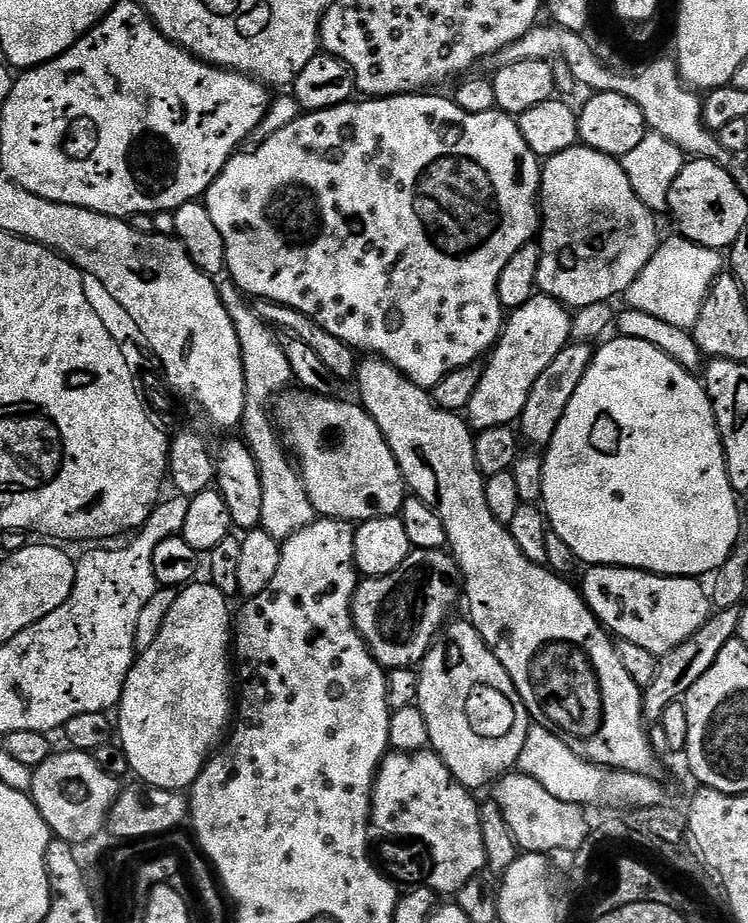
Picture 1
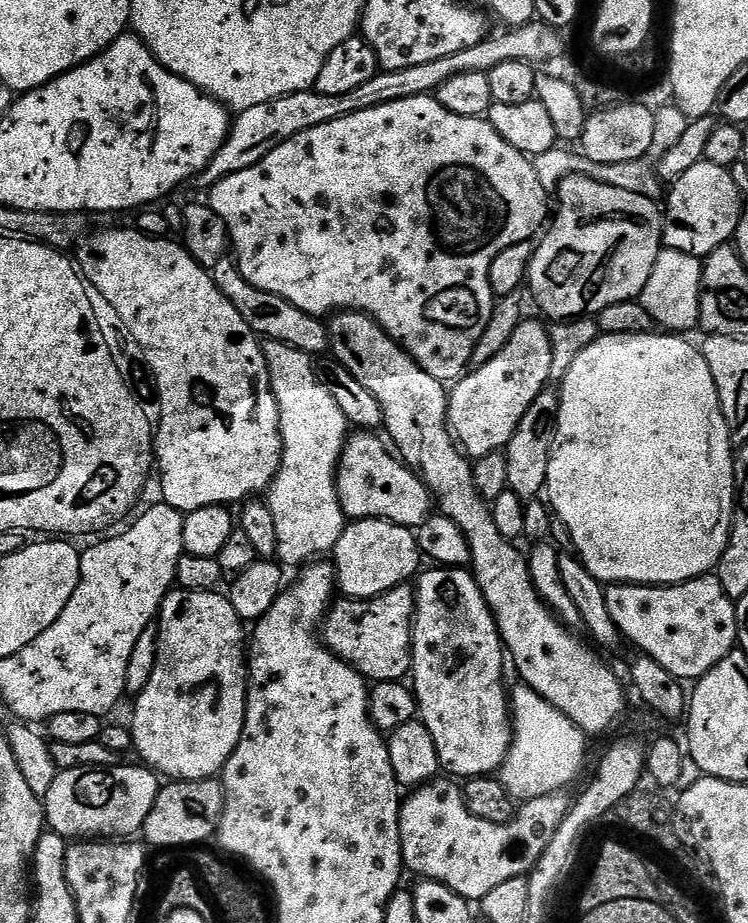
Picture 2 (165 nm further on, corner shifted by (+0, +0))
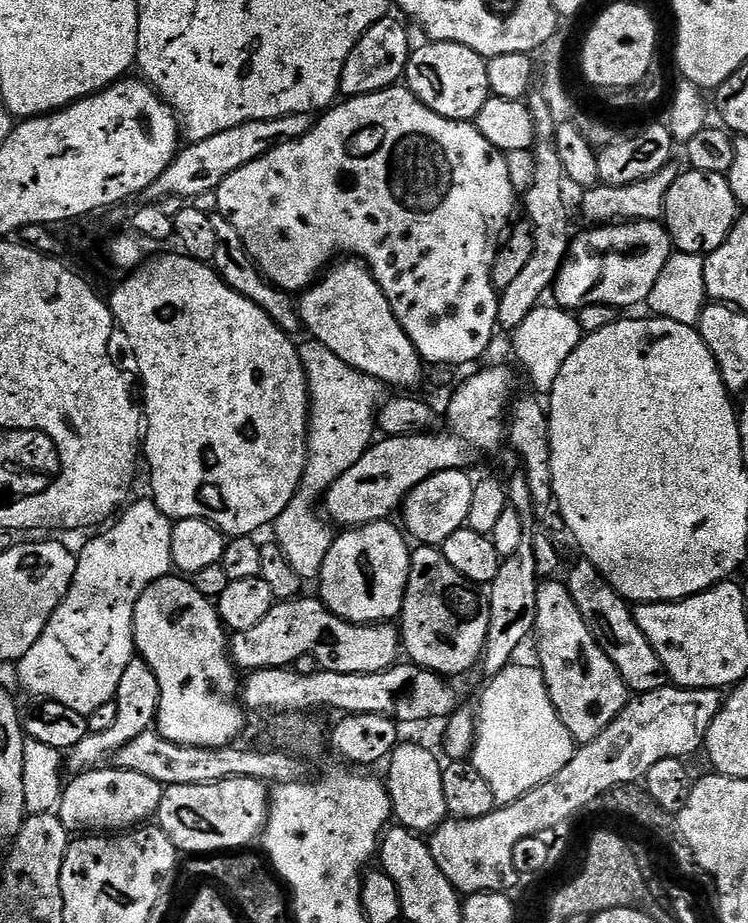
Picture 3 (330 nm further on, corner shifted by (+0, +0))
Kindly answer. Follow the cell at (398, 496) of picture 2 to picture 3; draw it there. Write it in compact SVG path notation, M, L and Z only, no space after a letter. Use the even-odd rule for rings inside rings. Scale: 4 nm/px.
M455 468L434 474L404 499L402 513L407 535L420 546L443 546L454 530L465 527L470 514L470 502L474 498L474 480L467 471Z

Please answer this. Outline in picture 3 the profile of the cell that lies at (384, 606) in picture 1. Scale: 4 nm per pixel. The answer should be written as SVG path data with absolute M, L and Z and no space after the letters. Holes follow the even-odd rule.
M319 598L313 600L282 600L272 605L270 614L245 632L235 633L230 640L230 655L232 663L237 669L245 673L257 672L263 668L286 668L295 665L295 660L304 660L309 656L317 660L319 667L325 672L337 672L338 674L374 674L387 668L391 668L402 656L402 637L399 627L395 623L382 624L355 624L349 620L343 620L335 616Z

